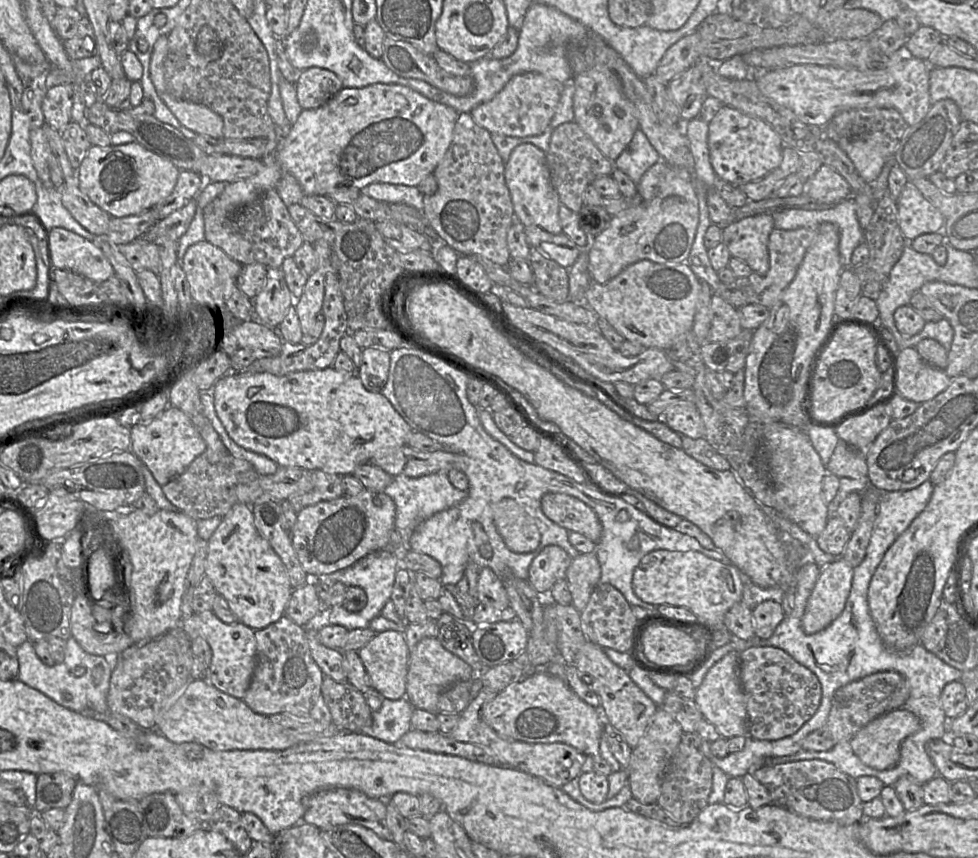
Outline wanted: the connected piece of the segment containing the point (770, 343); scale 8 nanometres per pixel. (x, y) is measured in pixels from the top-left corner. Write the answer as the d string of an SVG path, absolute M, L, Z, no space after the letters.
M824 222L792 282L769 308L768 318L753 332L744 367L744 408L762 422L805 427L800 408L811 358L836 321L834 301L844 266L839 253L839 228Z

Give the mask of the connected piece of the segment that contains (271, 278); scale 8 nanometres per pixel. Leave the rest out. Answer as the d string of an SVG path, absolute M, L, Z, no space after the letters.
M270 267L264 286L252 299L254 318L265 326L275 328L283 320L293 300L281 269Z

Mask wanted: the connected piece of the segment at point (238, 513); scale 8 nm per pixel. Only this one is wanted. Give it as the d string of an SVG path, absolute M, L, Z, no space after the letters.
M242 503L235 504L229 510L208 539L205 576L210 579L217 594L227 601L230 610L237 617L237 622L254 630L266 628L281 619L293 591L281 559L255 527L251 506Z

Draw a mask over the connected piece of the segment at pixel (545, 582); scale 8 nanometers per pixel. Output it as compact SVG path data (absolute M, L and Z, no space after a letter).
M549 545L532 560L527 581L537 593L545 593L565 577L571 558L560 547Z

